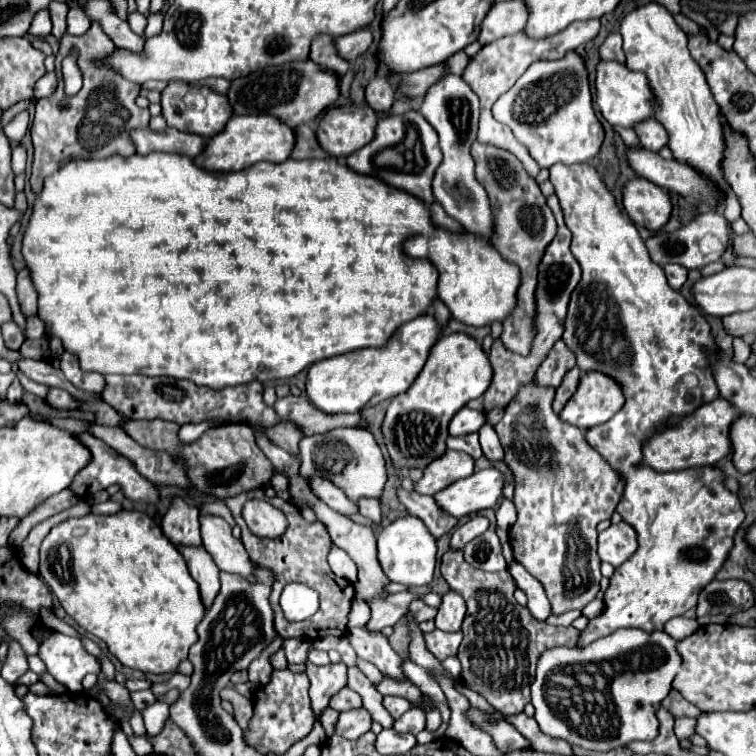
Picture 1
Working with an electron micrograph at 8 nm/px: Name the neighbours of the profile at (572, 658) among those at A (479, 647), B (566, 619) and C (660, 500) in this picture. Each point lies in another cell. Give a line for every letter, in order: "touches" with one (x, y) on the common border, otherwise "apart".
A: touches (537, 662)
B: apart
C: touches (616, 630)

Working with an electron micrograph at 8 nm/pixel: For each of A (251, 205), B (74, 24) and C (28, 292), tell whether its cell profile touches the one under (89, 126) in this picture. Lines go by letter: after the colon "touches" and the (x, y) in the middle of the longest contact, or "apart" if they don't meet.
A: touches (83, 158)
B: touches (82, 33)
C: apart

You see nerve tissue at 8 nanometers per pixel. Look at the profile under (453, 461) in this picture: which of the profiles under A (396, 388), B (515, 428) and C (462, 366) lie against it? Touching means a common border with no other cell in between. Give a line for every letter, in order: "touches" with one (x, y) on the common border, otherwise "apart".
A: apart
B: apart
C: touches (434, 459)

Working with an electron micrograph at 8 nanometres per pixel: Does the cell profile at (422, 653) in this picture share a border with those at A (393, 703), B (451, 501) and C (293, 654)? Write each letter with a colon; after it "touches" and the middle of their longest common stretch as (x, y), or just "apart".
A: apart
B: apart
C: apart

